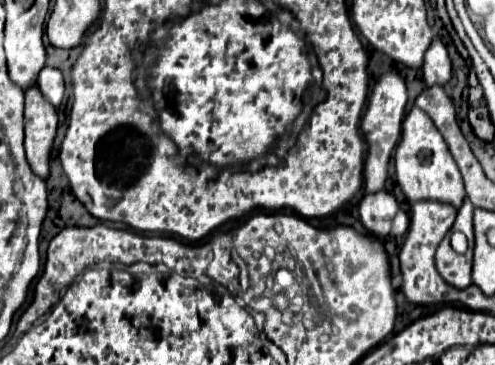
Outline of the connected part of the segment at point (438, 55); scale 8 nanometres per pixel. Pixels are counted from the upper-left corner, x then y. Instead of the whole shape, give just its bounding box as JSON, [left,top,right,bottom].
[424,39,452,87]

